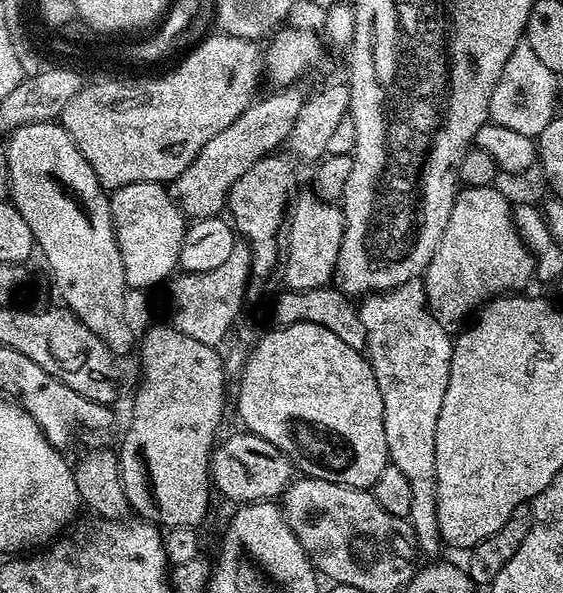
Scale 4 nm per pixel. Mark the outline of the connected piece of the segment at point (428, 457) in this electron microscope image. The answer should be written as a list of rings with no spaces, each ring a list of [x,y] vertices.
[[[421,279],[385,293],[368,294],[360,302],[359,319],[363,319],[363,331],[367,331],[364,352],[383,395],[389,460],[403,471],[411,487],[411,511],[407,520],[413,526],[413,539],[416,548],[429,556],[426,558],[437,559],[442,556],[443,542],[437,522],[435,423],[439,423],[443,395],[447,395],[454,338],[429,309]]]

